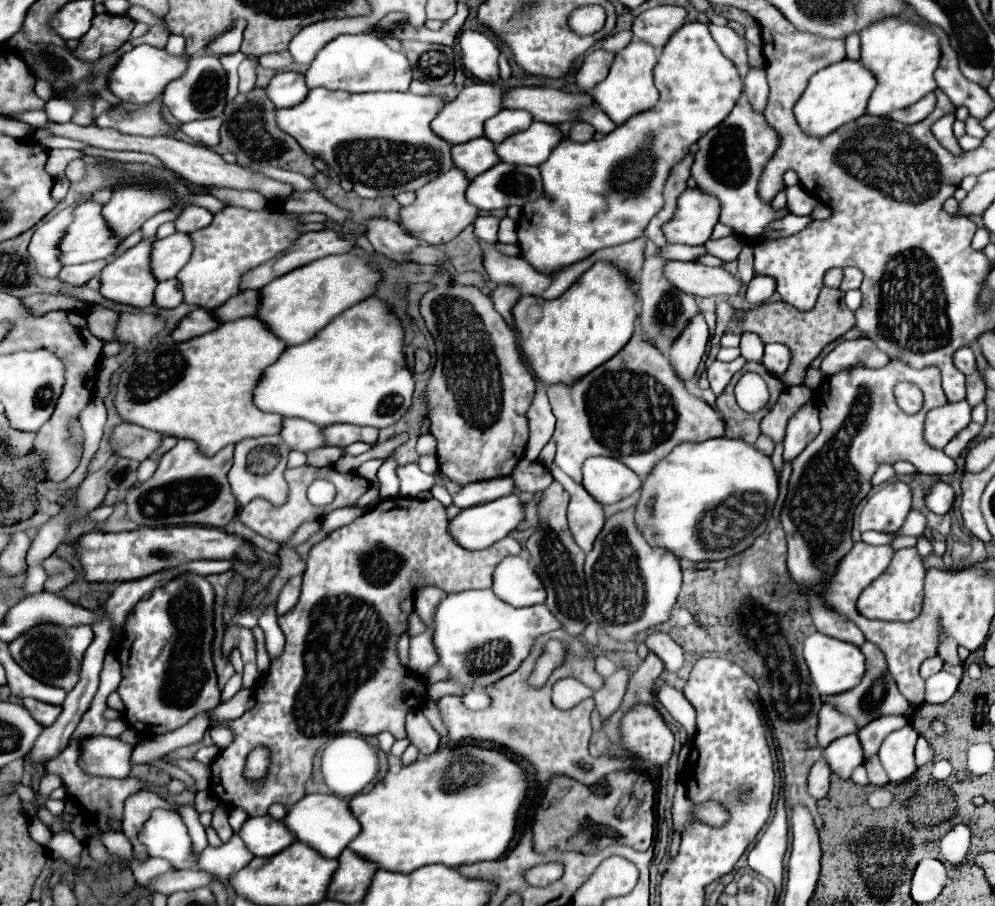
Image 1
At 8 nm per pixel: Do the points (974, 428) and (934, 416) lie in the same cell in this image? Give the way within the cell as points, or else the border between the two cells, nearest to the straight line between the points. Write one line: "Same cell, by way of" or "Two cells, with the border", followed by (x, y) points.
Two cells, with the border (943, 449), (959, 432), (961, 432), (963, 428), (966, 428), (972, 421)

